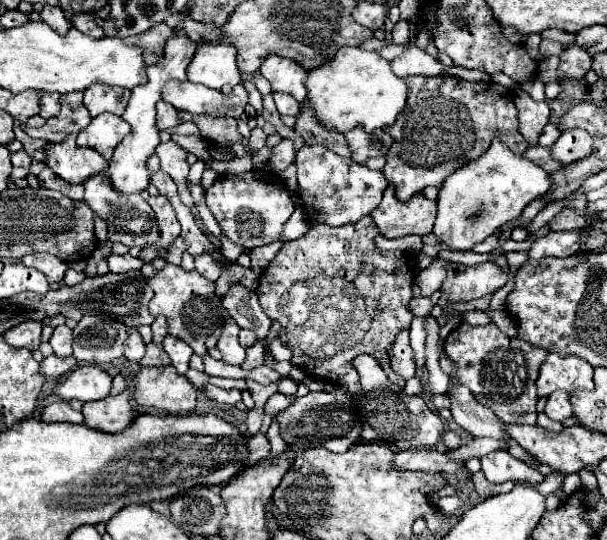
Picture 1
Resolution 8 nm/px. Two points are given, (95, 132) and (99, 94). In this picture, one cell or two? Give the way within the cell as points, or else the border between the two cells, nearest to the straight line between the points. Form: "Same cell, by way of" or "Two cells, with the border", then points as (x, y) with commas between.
Two cells, with the border (93, 118), (105, 112), (122, 116)

